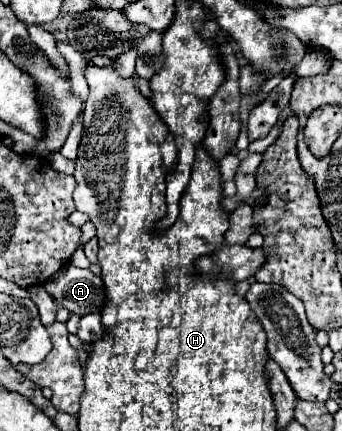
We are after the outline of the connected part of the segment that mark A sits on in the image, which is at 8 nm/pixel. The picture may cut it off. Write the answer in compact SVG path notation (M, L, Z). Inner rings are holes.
M71 264L59 270L59 274L55 274L55 278L45 284L45 290L69 312L79 316L101 312L105 302L105 286L101 278L91 270L81 270Z

